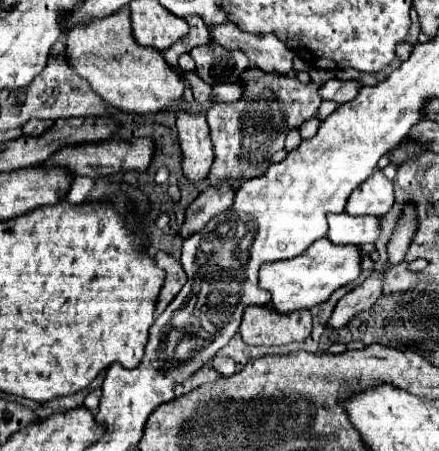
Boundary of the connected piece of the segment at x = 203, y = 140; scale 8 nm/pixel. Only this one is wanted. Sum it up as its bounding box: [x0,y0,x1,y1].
[176,113,214,183]

